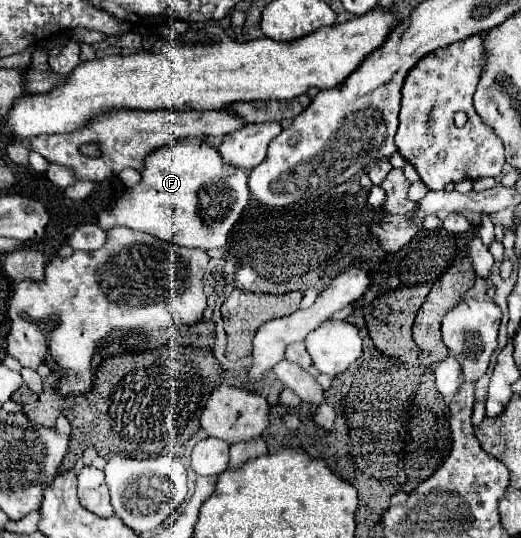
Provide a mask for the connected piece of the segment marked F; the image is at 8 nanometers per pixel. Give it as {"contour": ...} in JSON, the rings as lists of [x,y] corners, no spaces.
{"contour":[[[187,138],[151,152],[145,158],[145,170],[141,172],[141,182],[129,188],[111,212],[101,212],[97,224],[103,230],[115,226],[129,226],[133,230],[147,232],[151,236],[187,248],[201,248],[201,250],[223,248],[227,244],[229,230],[239,220],[243,208],[249,204],[250,197],[247,172],[229,168],[221,160],[219,152],[211,148],[207,142],[199,138]]]}

